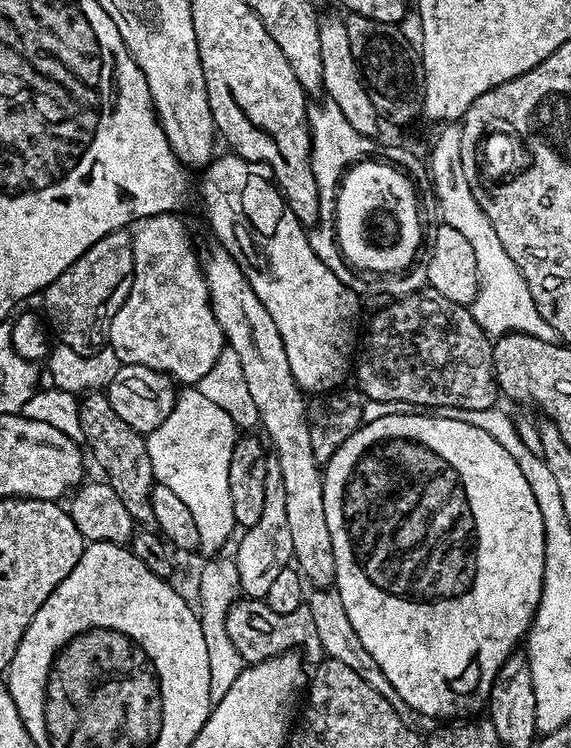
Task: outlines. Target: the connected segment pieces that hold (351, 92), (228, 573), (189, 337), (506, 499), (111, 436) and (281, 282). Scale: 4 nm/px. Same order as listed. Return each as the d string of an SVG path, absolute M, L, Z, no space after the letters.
M326 16L319 19L320 58L322 60L322 87L329 101L338 106L346 122L358 130L358 134L375 137L376 127L382 124L382 117L377 112L368 93L368 85L360 75L360 66L350 50L350 38L346 38L345 19L340 16Z
M229 540L224 543L214 558L199 569L199 592L197 598L197 609L202 626L202 634L206 643L206 654L209 655L210 667L210 700L216 704L222 700L223 695L233 686L238 674L246 667L241 655L234 649L226 631L226 614L234 601L241 597L241 583L239 581L238 566L236 562L238 542Z
M176 214L151 216L135 225L132 232L134 274L130 294L118 314L114 314L114 322L110 322L107 345L113 348L121 365L146 366L150 370L164 372L181 385L196 386L210 371L210 366L218 362L218 354L222 354L226 341L214 318L201 257L196 257L188 228L178 217Z
M389 411L386 418L361 424L358 431L350 434L342 446L338 446L335 454L323 465L322 471L322 506L326 506L326 527L330 529L330 542L334 546L334 591L342 598L342 606L362 646L366 646L374 662L378 662L382 674L386 674L390 686L394 686L396 700L424 716L441 716L444 722L479 713L476 711L485 707L498 670L502 670L509 656L517 651L519 644L516 643L519 640L521 643L527 637L542 598L544 519L542 510L538 510L534 490L530 490L530 482L526 482L518 462L498 441L490 438L486 430L478 426L470 426L446 414L398 414Z
M90 391L83 393L79 397L80 401L80 425L82 426L82 440L83 443L86 445L88 443L87 451L90 453L92 451L92 456L94 459L96 459L96 464L98 467L101 468L102 471L104 471L103 479L107 482L109 486L114 490L114 494L118 494L118 498L122 498L122 502L126 502L126 510L130 510L130 518L132 521L134 521L141 529L144 530L152 530L157 527L156 525L156 519L154 518L154 509L150 506L150 502L148 499L150 498L150 494L152 493L152 485L154 483L154 479L152 476L152 470L151 470L151 464L150 464L150 456L147 453L147 442L145 440L145 437L143 435L140 435L137 433L134 429L131 429L130 426L126 424L126 422L122 422L121 418L118 418L117 411L113 409L112 406L110 406L110 402L108 401L108 397L106 397L105 393L103 391Z
M235 154L227 155L217 155L212 163L203 169L202 175L204 177L200 180L200 200L204 203L204 216L208 219L208 224L212 227L213 234L216 235L215 243L219 247L225 248L230 254L230 258L234 258L234 262L238 262L242 274L246 274L246 282L250 282L250 290L254 290L254 294L258 294L258 302L262 302L262 306L266 306L266 314L270 314L270 318L274 318L274 326L278 326L278 334L282 334L282 346L286 346L286 358L290 361L290 374L294 374L294 382L298 382L300 391L305 394L333 391L347 381L344 380L347 376L349 379L354 368L354 357L358 352L358 333L362 328L362 320L360 324L361 297L350 286L346 286L340 281L338 274L334 274L329 261L324 261L327 259L321 253L312 249L312 241L305 225L301 224L298 218L294 218L290 206L285 202L284 195L276 185L276 179L272 176L270 166L266 166L262 162L244 160Z

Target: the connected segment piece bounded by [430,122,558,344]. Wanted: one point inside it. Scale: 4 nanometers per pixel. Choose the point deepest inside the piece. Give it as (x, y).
(503, 304)

